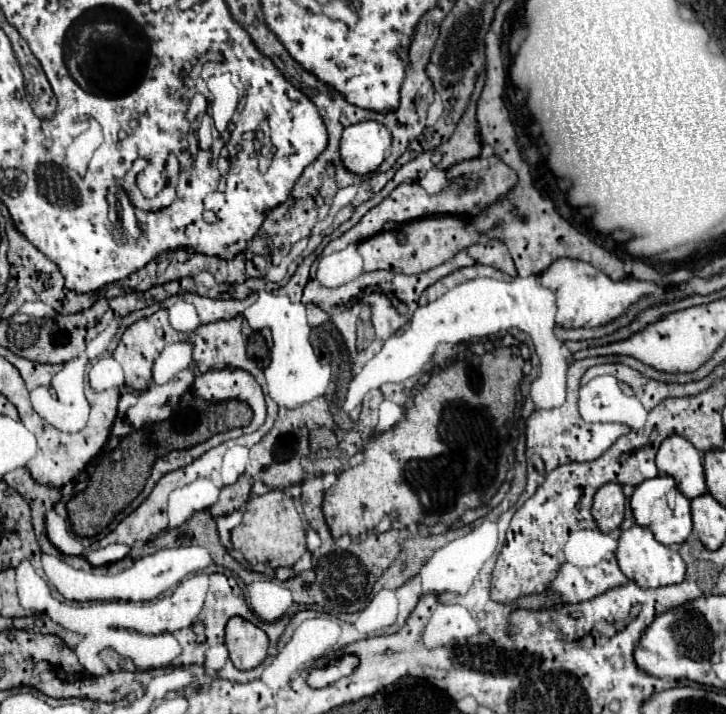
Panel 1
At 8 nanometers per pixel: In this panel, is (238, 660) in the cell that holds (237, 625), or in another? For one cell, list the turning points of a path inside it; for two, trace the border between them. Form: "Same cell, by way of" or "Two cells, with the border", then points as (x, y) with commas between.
Same cell, by way of (243, 642), (237, 659)

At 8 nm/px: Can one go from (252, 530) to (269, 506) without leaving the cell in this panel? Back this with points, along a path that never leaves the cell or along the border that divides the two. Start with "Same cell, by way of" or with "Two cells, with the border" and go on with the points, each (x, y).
Same cell, by way of (258, 518)

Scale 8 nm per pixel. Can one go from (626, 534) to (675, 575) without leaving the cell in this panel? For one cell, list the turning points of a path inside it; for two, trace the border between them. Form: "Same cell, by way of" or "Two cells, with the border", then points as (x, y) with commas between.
Same cell, by way of (649, 562), (673, 577)

